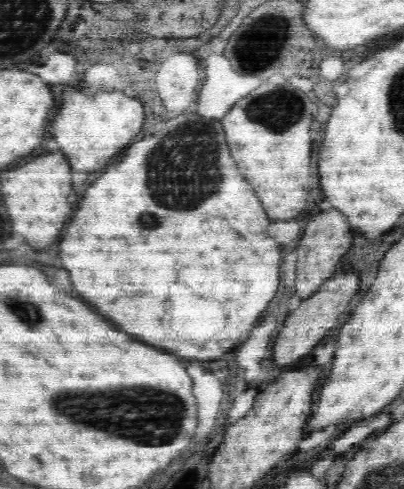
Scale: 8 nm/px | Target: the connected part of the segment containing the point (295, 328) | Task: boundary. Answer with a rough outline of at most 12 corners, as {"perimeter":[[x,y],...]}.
{"perimeter":[[334,274],[290,312],[274,364],[302,360],[358,290],[356,274]]}

